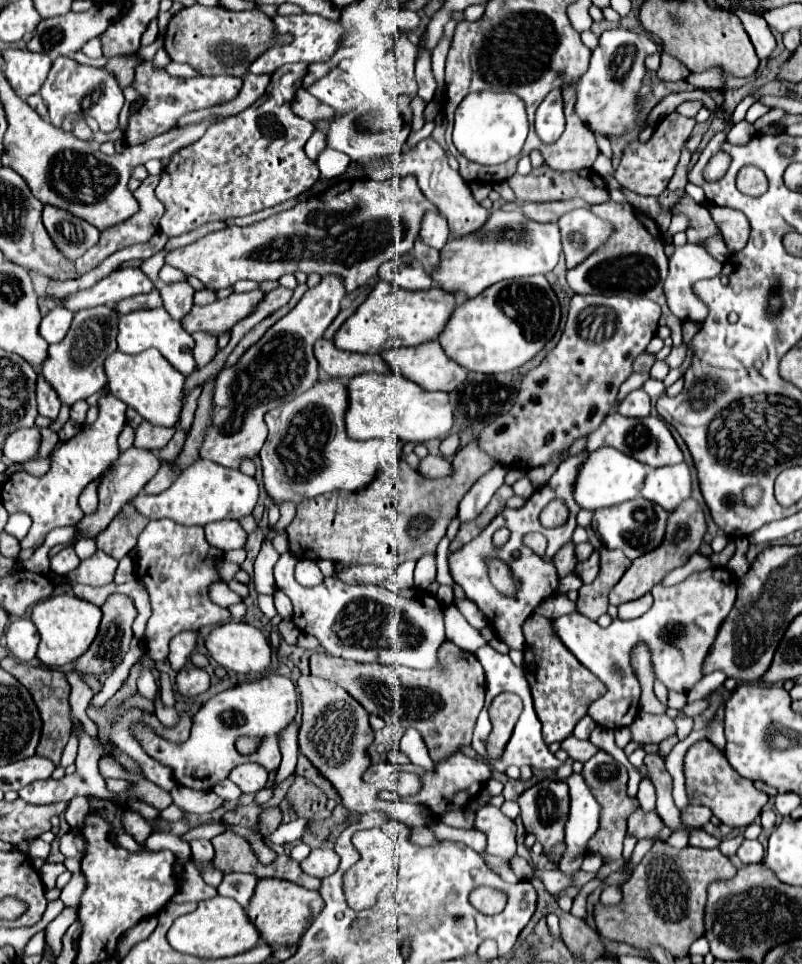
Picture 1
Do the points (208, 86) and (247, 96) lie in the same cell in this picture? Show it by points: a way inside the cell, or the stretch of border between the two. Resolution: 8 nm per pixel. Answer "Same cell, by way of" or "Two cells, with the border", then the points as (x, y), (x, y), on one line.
Two cells, with the border (178, 126), (178, 122), (182, 118), (186, 118), (187, 115), (195, 111), (223, 106), (225, 103), (236, 99), (243, 84), (243, 78)

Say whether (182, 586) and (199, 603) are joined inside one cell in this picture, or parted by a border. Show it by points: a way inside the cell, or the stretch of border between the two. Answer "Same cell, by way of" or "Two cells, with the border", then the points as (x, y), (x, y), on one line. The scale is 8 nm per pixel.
Same cell, by way of (192, 594)

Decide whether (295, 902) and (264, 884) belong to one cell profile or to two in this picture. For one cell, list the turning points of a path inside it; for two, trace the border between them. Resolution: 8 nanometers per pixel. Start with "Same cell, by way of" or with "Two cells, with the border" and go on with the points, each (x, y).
Same cell, by way of (280, 891)

